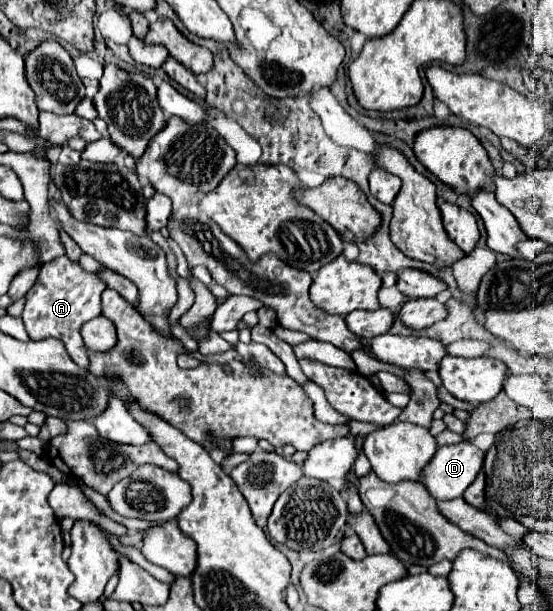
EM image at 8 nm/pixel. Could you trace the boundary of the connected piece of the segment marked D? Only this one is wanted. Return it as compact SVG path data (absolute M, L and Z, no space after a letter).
M470 441L438 447L436 455L420 473L420 481L436 501L462 497L476 479L484 461L484 453Z

